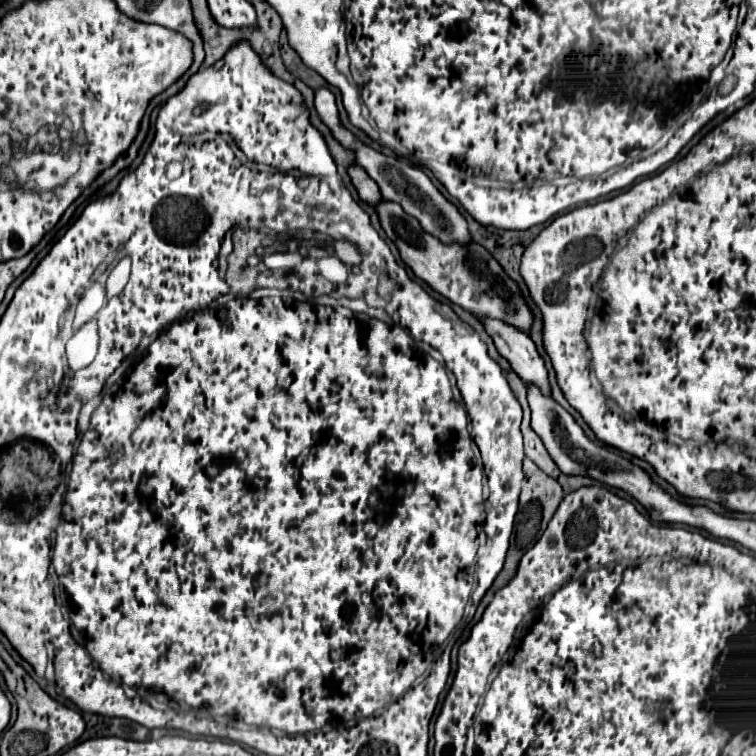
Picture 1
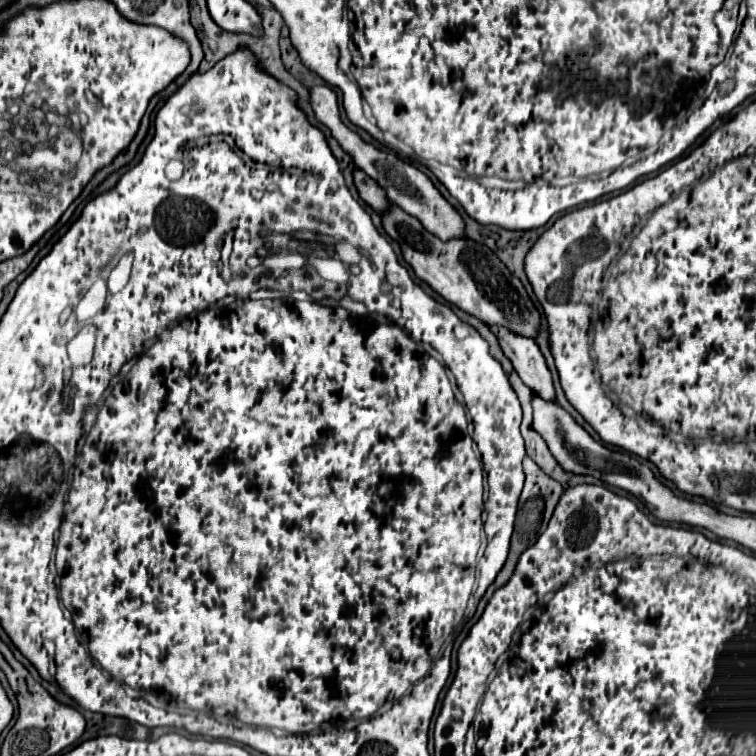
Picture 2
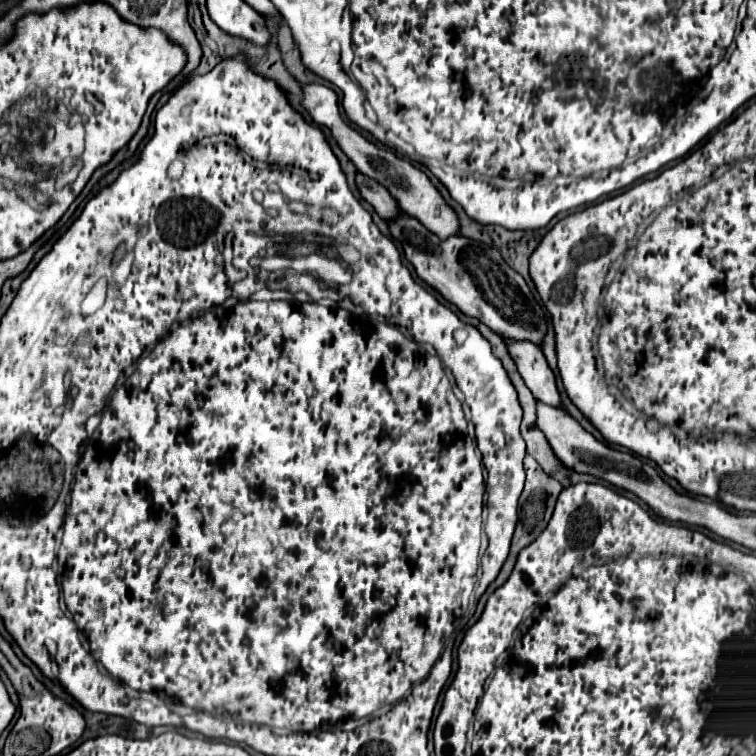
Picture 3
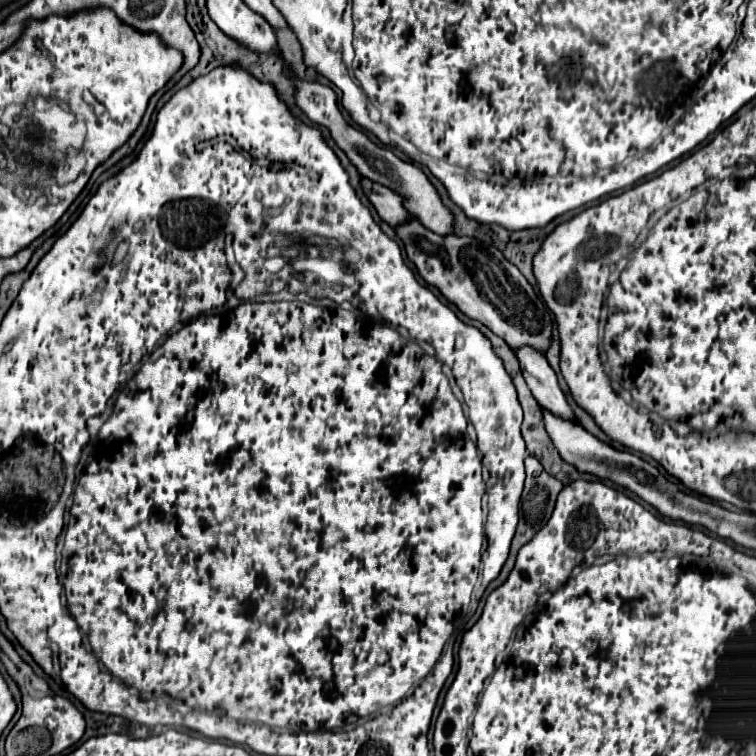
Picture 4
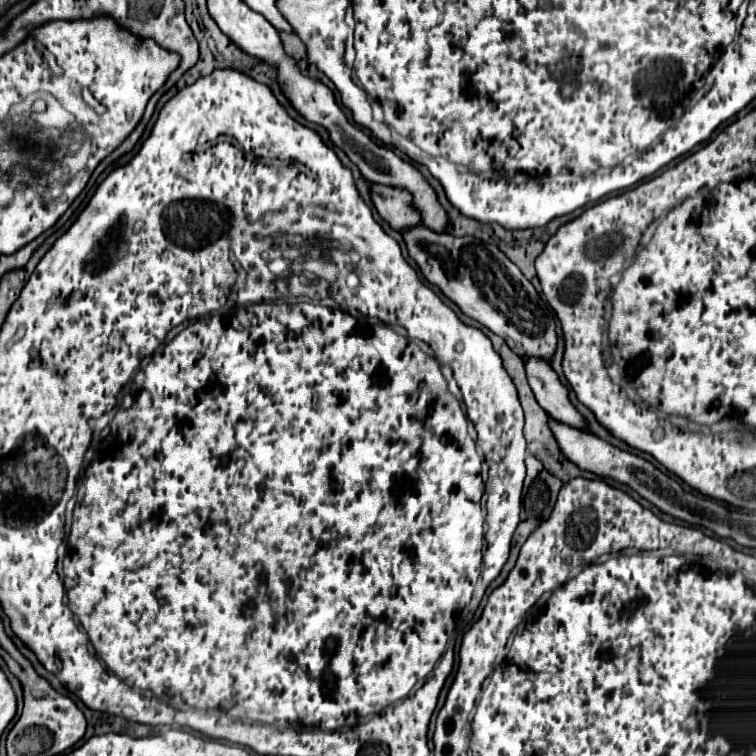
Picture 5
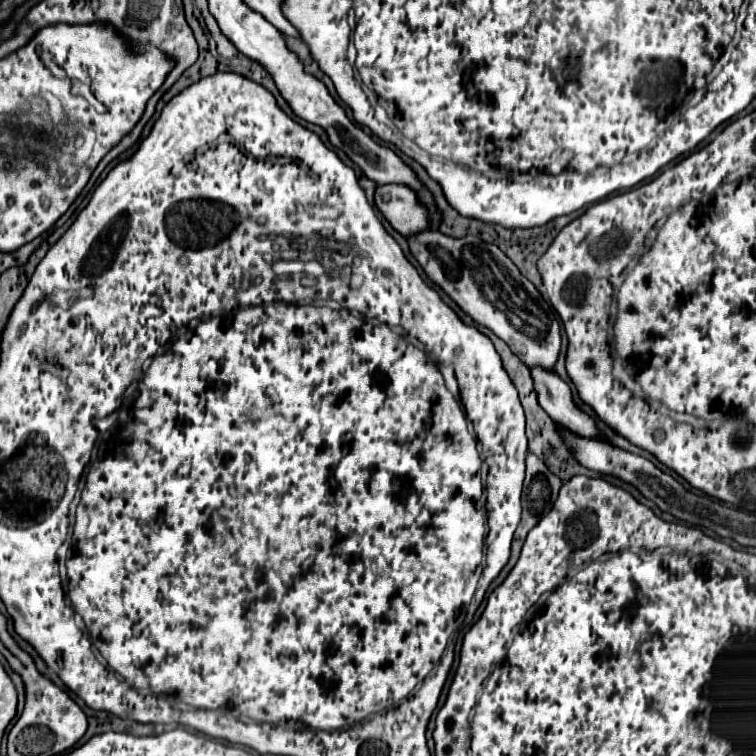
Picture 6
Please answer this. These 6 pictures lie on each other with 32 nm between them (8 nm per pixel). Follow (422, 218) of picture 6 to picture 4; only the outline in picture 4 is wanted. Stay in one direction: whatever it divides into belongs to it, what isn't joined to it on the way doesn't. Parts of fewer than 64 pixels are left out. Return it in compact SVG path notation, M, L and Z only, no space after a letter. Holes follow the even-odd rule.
M360 178L360 184L362 184L362 190L364 190L366 198L376 208L378 216L384 222L394 226L394 224L400 224L404 220L412 220L412 216L402 206L402 198L398 194L390 192L390 188L386 188L386 186L378 184L378 182L372 182L368 178Z

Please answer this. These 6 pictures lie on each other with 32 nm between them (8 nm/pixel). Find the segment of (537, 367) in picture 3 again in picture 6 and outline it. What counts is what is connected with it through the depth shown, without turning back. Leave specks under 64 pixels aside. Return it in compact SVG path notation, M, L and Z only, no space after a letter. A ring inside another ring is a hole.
M530 368L530 376L536 388L536 396L540 406L548 412L548 416L572 432L586 438L600 438L594 426L594 420L586 416L574 402L570 394L570 386L558 378L556 372Z

